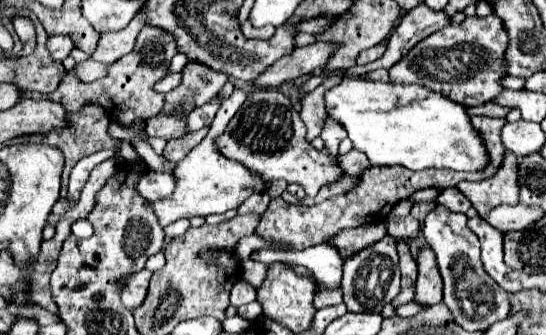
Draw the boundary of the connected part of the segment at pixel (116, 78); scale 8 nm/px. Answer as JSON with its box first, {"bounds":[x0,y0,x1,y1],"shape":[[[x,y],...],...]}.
{"bounds":[42,26,178,126],"shape":[[[144,26],[136,38],[136,46],[130,54],[118,58],[116,62],[108,64],[108,74],[96,82],[82,82],[74,72],[68,72],[60,86],[52,92],[46,94],[42,98],[48,100],[56,100],[62,102],[66,106],[66,110],[76,112],[80,110],[80,106],[86,106],[88,102],[96,102],[98,106],[102,106],[108,116],[116,122],[126,126],[128,122],[134,122],[136,118],[152,118],[156,116],[162,106],[164,106],[164,94],[158,94],[154,90],[154,86],[168,74],[168,66],[170,60],[178,54],[176,44],[172,42],[172,36],[164,34],[164,30],[156,30],[152,26]]]}

